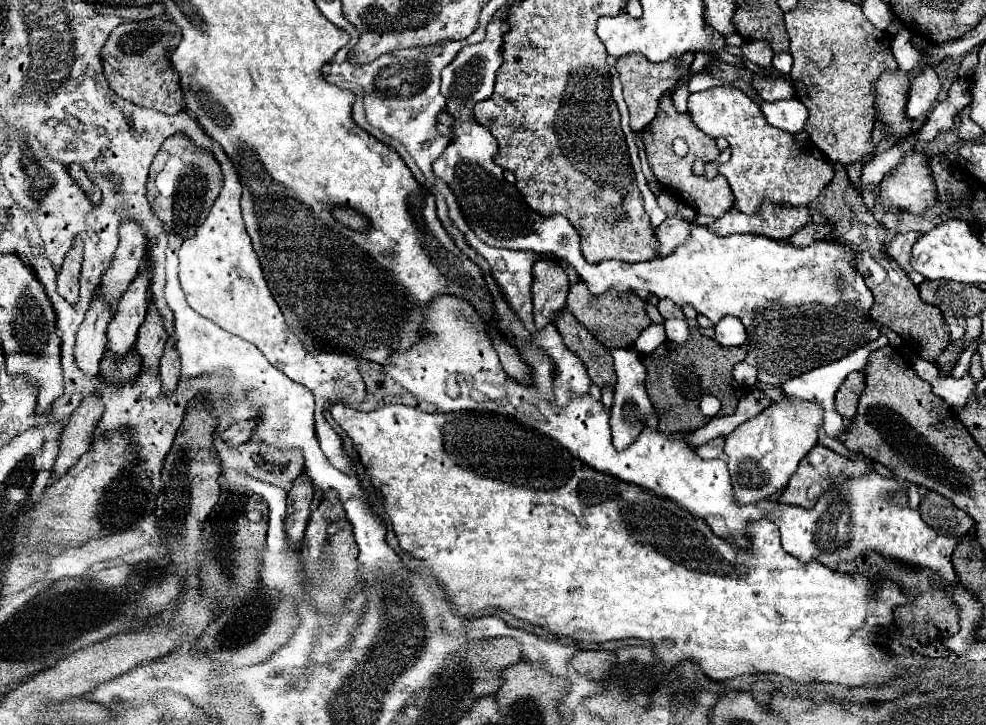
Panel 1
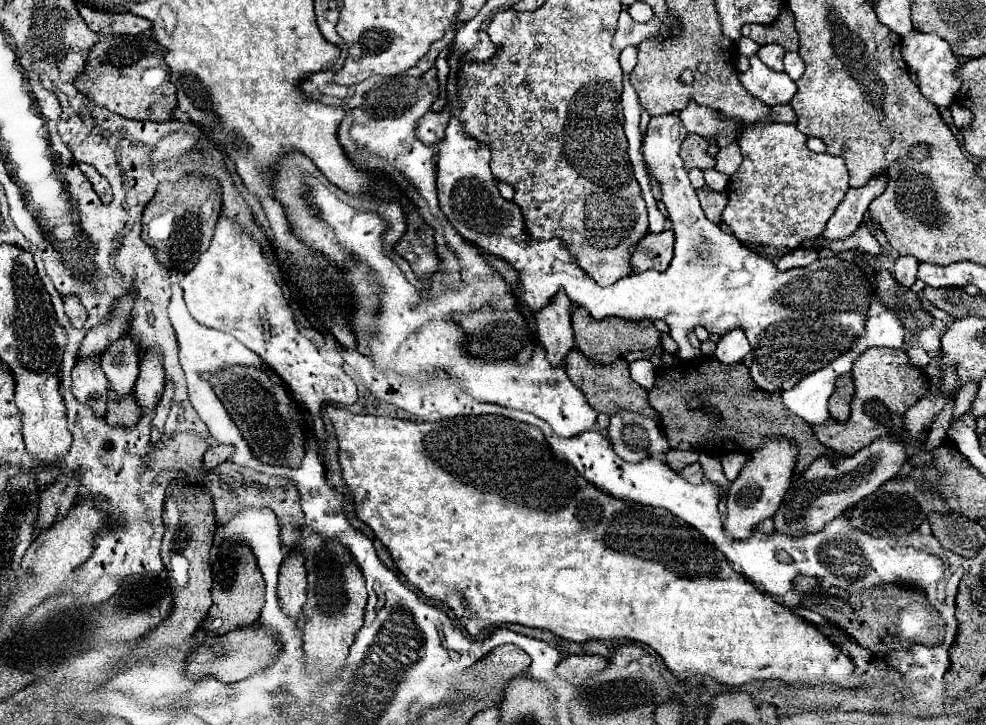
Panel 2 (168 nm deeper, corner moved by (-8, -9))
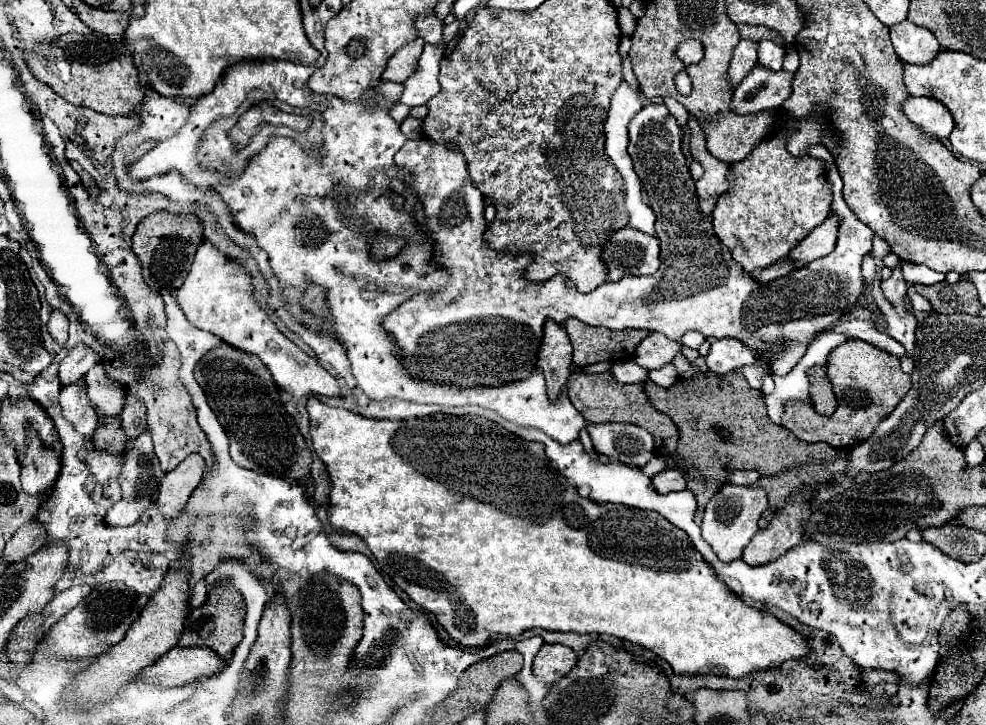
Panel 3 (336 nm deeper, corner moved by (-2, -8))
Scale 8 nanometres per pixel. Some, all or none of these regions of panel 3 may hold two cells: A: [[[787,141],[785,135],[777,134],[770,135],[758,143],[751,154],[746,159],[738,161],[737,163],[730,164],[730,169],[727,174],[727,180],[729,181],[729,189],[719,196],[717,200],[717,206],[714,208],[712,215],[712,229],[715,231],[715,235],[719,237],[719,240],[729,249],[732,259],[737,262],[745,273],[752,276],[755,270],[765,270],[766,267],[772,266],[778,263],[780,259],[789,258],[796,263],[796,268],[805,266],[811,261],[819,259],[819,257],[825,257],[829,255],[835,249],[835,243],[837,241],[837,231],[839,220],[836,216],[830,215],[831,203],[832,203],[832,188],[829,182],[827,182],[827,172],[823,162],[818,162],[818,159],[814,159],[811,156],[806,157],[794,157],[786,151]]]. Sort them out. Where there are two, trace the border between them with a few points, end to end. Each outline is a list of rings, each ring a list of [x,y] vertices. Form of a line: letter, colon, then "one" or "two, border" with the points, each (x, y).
A: two, border (830, 216), (827, 216), (809, 232), (786, 257)

